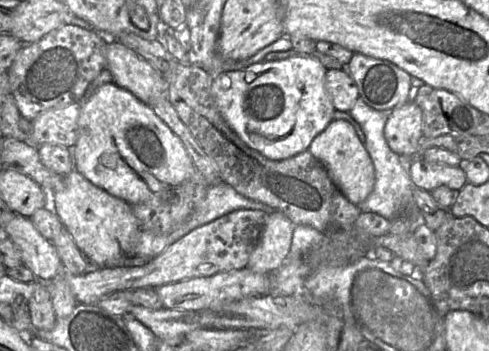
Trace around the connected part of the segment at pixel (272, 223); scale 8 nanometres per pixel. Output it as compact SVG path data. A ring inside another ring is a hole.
M280 212L268 213L259 242L246 267L262 274L278 269L287 260L295 226Z

